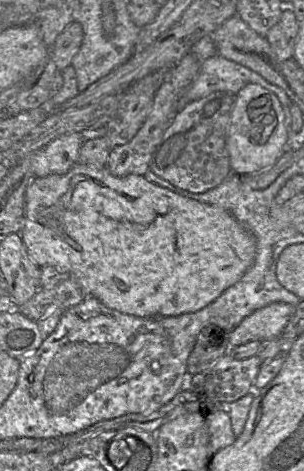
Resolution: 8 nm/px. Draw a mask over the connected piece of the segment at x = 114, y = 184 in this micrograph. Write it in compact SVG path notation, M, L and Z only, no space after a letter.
M74 164L67 173L51 174L32 178L25 191L25 222L20 231L21 239L30 259L38 266L52 265L59 272L67 273L87 292L110 309L137 316L179 316L196 312L214 302L226 289L239 281L253 265L256 256L256 241L253 234L228 211L199 201L183 197L165 187L148 181L144 176L114 176L107 167L97 168L85 164Z

